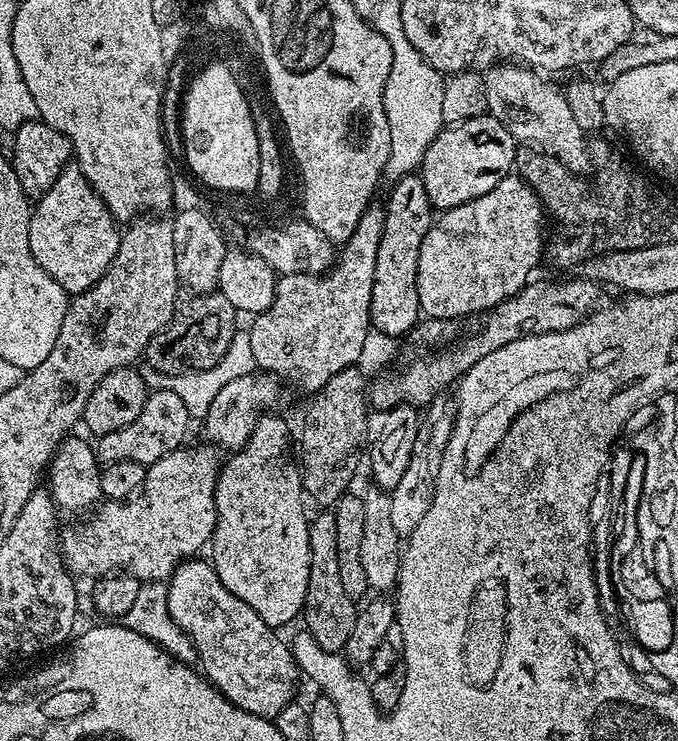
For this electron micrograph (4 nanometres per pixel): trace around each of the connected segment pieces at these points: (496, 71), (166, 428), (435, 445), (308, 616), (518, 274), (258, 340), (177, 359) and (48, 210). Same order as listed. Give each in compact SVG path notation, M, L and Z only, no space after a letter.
M497 62L483 73L487 111L517 142L545 152L558 162L558 108L570 108L565 93L551 84L539 71L523 64Z
M166 389L149 391L146 406L142 406L142 414L138 414L138 418L130 422L130 426L122 426L122 430L114 430L95 441L97 461L101 465L138 462L145 466L158 462L158 458L166 458L166 454L187 441L184 439L188 436L188 423L190 417L187 406L178 395Z
M441 394L434 397L431 404L423 409L422 419L416 425L414 450L410 450L410 462L406 465L406 471L402 473L398 486L390 490L390 522L394 522L394 530L398 530L402 538L411 536L418 522L422 522L426 510L430 510L430 502L436 489L438 466L442 466L442 454L446 442L450 440L453 419L453 397Z
M320 510L311 517L308 525L310 534L310 582L306 586L306 602L302 613L303 627L327 652L343 653L346 642L350 638L350 630L354 630L357 601L346 594L340 581L338 567L338 542L336 540L336 521L334 511Z
M510 174L506 178L502 178L502 182L498 182L498 186L494 186L494 190L490 190L486 194L482 194L478 198L466 202L462 206L454 206L453 208L441 211L435 217L431 230L426 234L426 238L422 238L422 250L418 250L416 281L418 282L418 302L420 303L421 313L425 317L434 320L456 322L459 316L468 316L471 312L487 313L488 309L498 307L503 300L509 300L511 296L518 295L524 289L524 285L529 283L531 276L528 275L535 270L540 256L542 260L542 249L546 244L546 236L543 236L544 220L546 221L544 205L540 203L540 199L536 197L536 192L532 187L516 174Z
M373 202L358 218L354 234L344 241L327 272L303 272L277 279L274 302L247 329L254 362L261 373L285 385L293 384L300 392L315 394L334 374L359 365L362 345L372 323L368 307L383 225L384 204Z
M219 290L188 294L177 299L176 309L170 322L144 347L143 359L150 367L167 375L184 372L206 371L218 364L226 354L230 340L238 329L238 313Z
M79 167L64 168L58 182L35 201L31 214L30 250L38 266L69 294L90 290L90 286L106 274L110 262L114 262L122 232L118 221L110 214L104 200L98 198Z

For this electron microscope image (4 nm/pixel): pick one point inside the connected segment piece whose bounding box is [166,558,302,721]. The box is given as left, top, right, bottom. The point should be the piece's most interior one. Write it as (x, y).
(246, 659)

